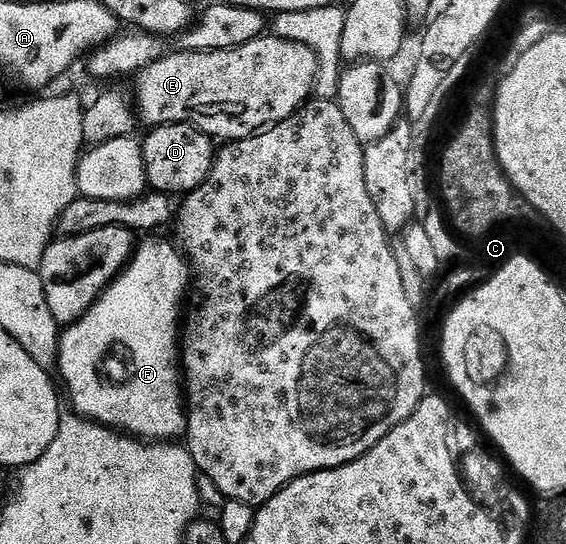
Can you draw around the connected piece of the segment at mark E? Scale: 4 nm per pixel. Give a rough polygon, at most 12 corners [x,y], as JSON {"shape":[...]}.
{"shape":[[274,33],[138,72],[148,128],[238,141],[312,98],[319,58]]}

